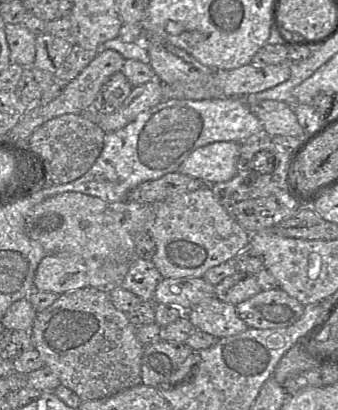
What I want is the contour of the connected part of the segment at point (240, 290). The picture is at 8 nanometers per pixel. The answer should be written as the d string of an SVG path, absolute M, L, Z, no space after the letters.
M236 272L215 286L215 297L222 302L237 305L260 291L255 274Z

